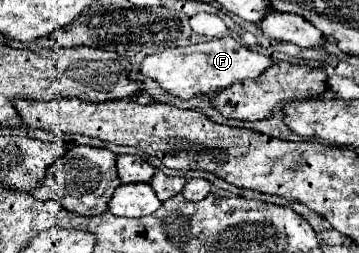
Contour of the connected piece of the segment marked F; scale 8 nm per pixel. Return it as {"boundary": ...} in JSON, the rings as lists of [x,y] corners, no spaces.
{"boundary":[[[221,37],[221,39],[213,39],[213,41],[189,45],[189,47],[167,49],[157,55],[147,55],[141,61],[139,71],[145,77],[151,77],[153,81],[157,81],[159,87],[163,89],[163,93],[171,93],[181,99],[189,99],[189,97],[197,97],[197,95],[211,97],[217,91],[227,89],[237,81],[253,79],[259,73],[263,73],[263,69],[267,69],[269,63],[271,61],[265,55],[255,53],[247,47],[241,47],[239,41],[235,41],[233,37]]]}

